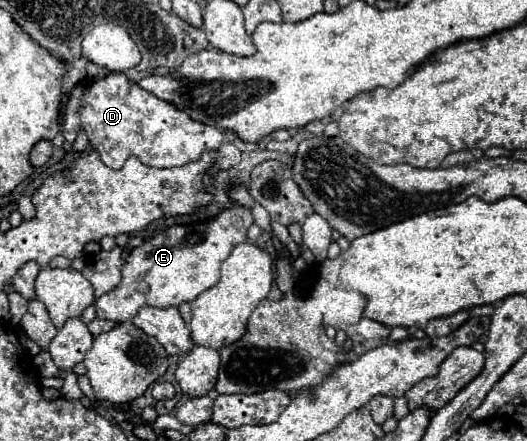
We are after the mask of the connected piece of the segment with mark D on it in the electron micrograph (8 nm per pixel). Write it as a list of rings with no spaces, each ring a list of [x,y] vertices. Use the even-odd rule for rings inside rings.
[[[111,72],[95,80],[83,92],[79,116],[81,128],[89,136],[91,150],[99,152],[101,162],[113,170],[121,170],[129,158],[139,158],[151,168],[185,166],[197,162],[203,152],[215,150],[223,142],[221,130],[193,122],[187,114],[173,110],[173,106],[139,88],[137,82],[121,72]]]

